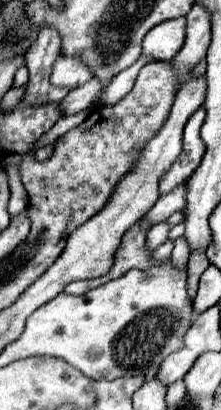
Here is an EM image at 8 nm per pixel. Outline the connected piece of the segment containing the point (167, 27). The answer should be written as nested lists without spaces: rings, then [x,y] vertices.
[[[182,16],[160,22],[144,36],[142,54],[154,56],[156,60],[170,60],[170,56],[174,56],[174,52],[178,52],[178,48],[182,46],[182,40],[186,36],[184,30],[186,20]]]

